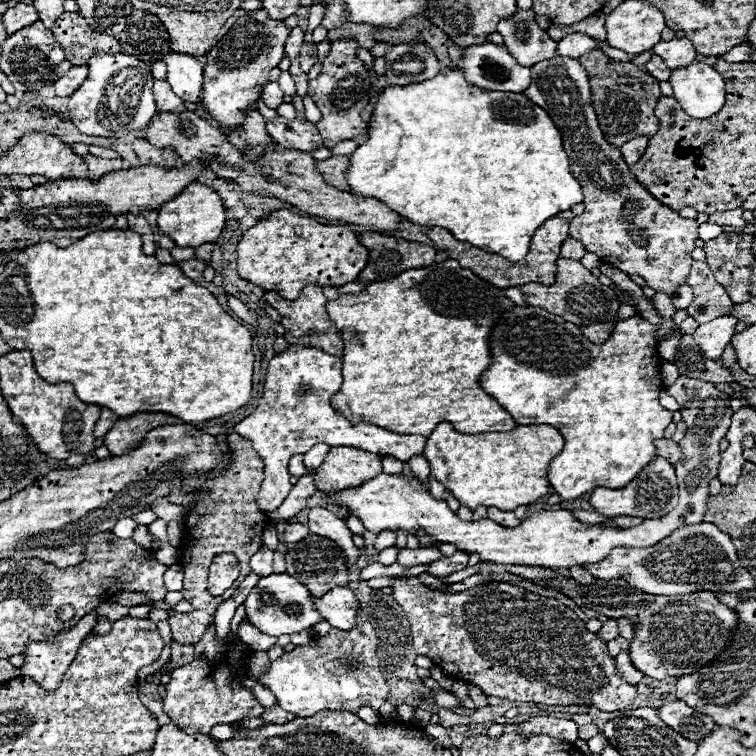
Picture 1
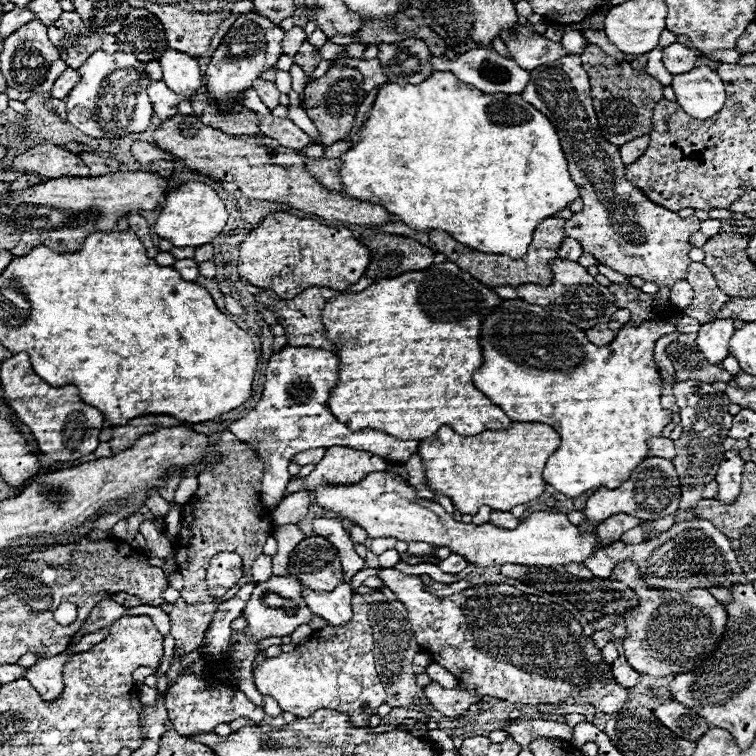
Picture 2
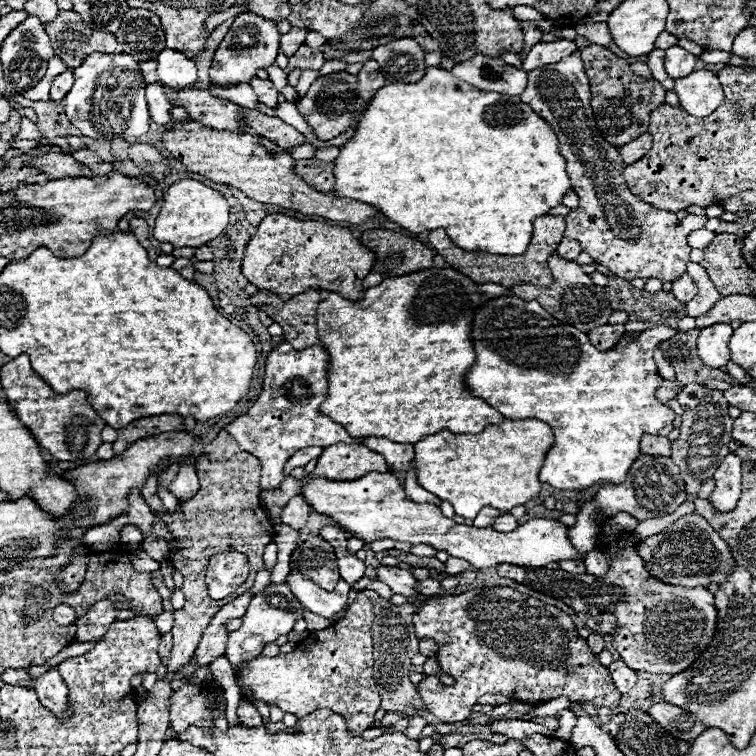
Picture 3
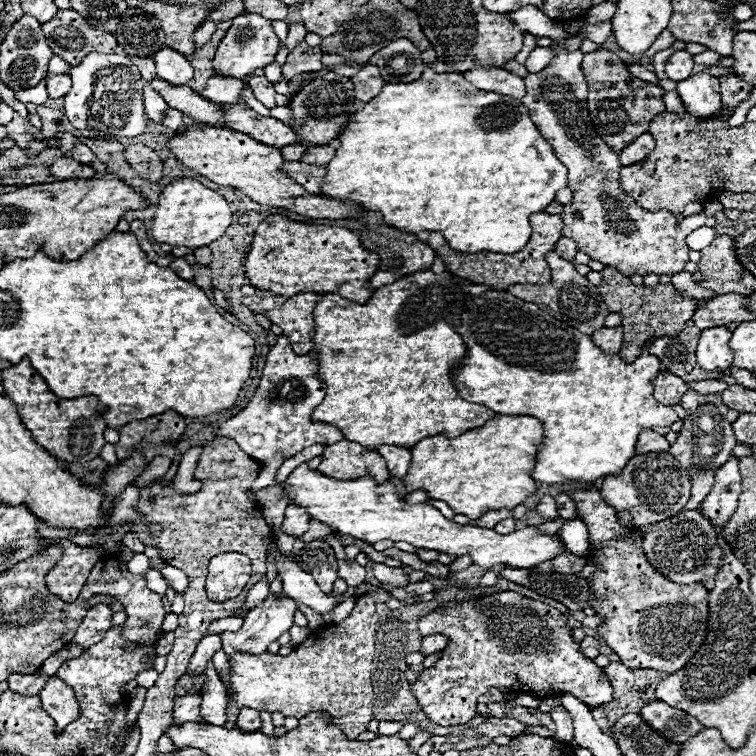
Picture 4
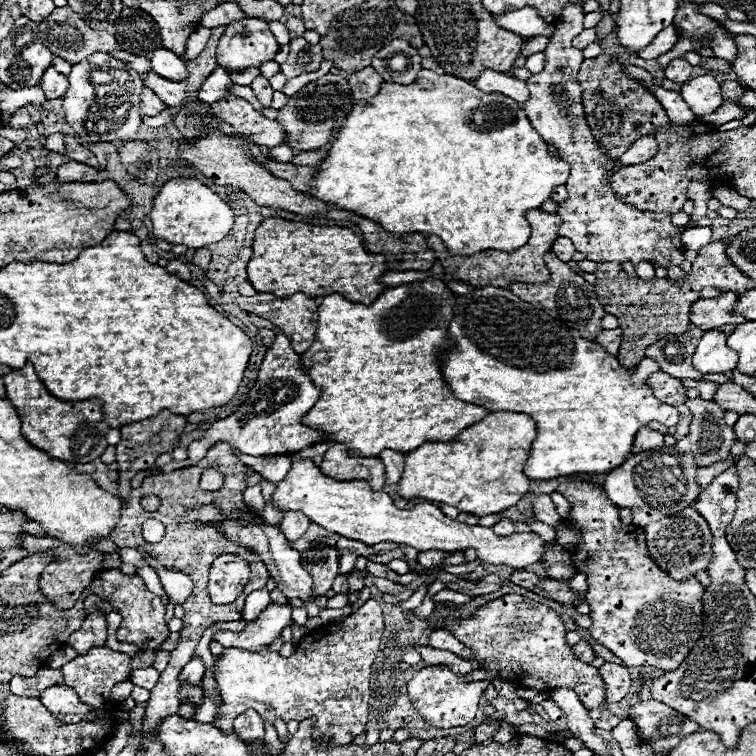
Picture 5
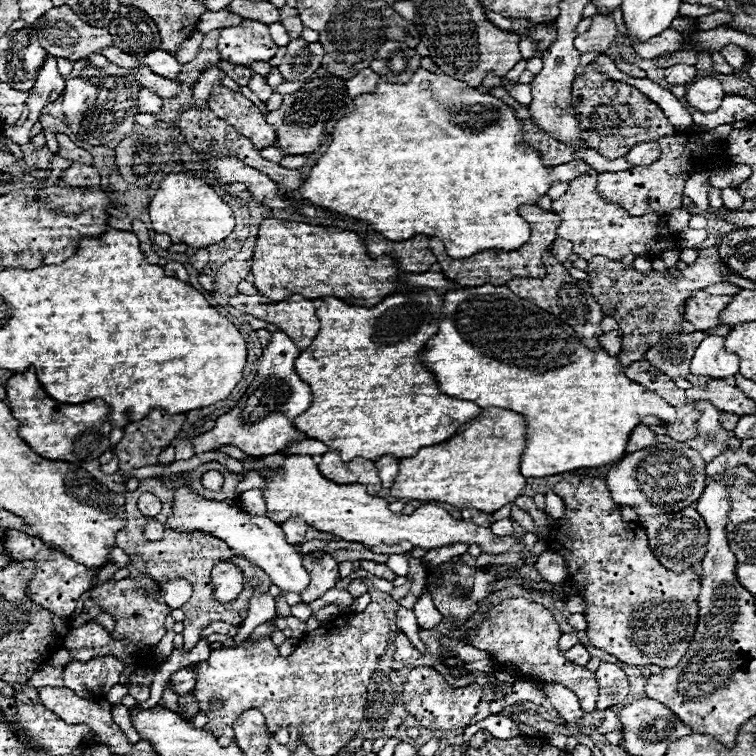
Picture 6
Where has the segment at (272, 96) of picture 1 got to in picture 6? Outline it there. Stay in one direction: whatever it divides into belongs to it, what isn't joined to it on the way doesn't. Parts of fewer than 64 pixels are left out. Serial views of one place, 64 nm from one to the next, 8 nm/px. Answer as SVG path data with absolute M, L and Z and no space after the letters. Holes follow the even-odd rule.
M254 74L252 76L252 80L250 80L250 84L248 84L248 88L262 100L262 102L268 102L268 98L272 96L272 88L268 86L268 82L266 82L266 78L262 78L262 76L258 76L258 74Z

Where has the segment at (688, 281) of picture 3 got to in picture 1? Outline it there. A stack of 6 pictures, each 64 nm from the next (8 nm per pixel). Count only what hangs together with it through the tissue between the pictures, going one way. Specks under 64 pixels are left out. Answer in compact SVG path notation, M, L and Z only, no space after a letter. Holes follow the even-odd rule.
M684 284L682 288L678 288L678 298L674 296L672 304L674 304L678 310L684 310L686 306L690 306L692 300L694 300L694 296L692 296L692 288L690 288L688 284Z

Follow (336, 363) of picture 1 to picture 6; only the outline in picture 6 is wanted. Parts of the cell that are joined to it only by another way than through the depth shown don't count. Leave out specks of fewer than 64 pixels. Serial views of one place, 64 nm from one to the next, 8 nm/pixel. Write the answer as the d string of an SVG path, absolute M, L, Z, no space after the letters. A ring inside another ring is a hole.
M274 332L272 342L264 348L264 354L258 360L256 378L248 386L246 394L228 414L216 420L210 432L194 438L194 454L204 454L224 444L232 444L250 456L268 456L278 454L300 440L306 440L308 436L294 428L294 418L298 418L312 404L312 390L294 368L298 354L300 350L284 332ZM384 456L378 464L378 472L380 472L380 480L384 484L384 488L390 488L394 484L394 478L398 474L398 464L400 460L394 458L394 456Z

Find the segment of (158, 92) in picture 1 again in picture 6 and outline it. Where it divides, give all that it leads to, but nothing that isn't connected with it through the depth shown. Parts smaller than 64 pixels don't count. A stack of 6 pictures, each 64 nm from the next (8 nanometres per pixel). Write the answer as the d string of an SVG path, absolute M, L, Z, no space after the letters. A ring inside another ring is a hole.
M142 88L142 90L140 90L140 94L138 94L138 112L158 114L158 112L160 112L160 108L162 108L162 100L160 100L154 92L150 92L150 90Z

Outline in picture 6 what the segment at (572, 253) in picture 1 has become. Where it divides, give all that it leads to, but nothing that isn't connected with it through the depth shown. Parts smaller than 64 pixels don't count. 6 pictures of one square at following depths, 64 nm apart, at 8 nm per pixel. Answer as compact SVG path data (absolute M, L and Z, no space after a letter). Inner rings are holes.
M556 238L556 240L552 242L552 246L550 246L550 252L554 254L556 260L566 262L568 256L572 254L572 246L570 246L570 242L566 242L564 238Z

